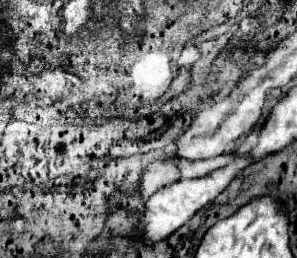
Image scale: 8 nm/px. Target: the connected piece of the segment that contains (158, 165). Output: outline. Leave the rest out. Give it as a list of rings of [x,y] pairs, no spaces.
[[[154,162],[142,174],[140,192],[142,196],[150,196],[156,190],[176,182],[178,178],[180,178],[180,168],[176,166],[176,162]]]

